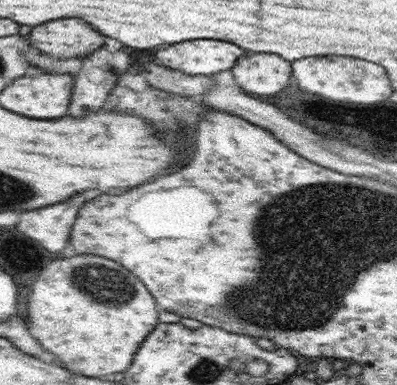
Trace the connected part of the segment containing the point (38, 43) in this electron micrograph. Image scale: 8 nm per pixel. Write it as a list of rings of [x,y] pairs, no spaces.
[[[62,18],[36,26],[30,32],[28,42],[58,59],[72,56],[84,59],[104,44],[104,36],[82,18]]]

